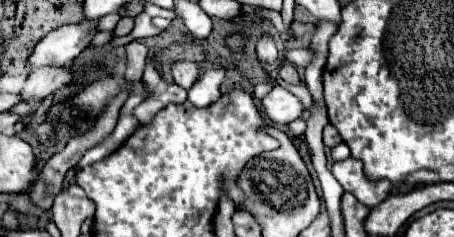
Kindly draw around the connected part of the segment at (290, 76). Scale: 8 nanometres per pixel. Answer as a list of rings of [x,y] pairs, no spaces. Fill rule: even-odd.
[[[292,63],[282,65],[282,69],[280,69],[280,77],[282,77],[284,83],[300,83],[300,75],[298,75],[298,71],[296,71],[296,67],[294,67]]]

